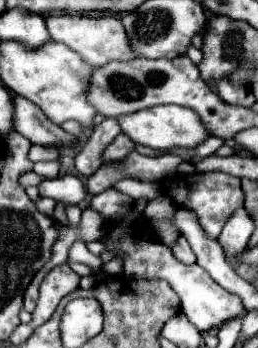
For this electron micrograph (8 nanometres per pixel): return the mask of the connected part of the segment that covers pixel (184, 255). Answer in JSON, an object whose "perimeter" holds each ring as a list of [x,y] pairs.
{"perimeter":[[[179,236],[179,240],[175,242],[175,246],[173,246],[171,250],[173,250],[175,258],[181,260],[183,264],[195,264],[195,254],[193,254],[189,242],[187,242],[183,236]]]}

